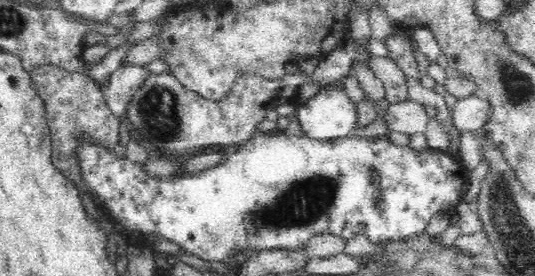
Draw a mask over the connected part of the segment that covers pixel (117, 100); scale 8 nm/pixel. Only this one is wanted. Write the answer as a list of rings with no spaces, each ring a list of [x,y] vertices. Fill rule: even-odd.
[[[127,62],[119,67],[111,77],[111,85],[101,87],[107,96],[107,104],[109,104],[111,111],[118,116],[127,113],[131,99],[135,97],[135,93],[152,74],[147,68],[147,64],[139,65]]]

